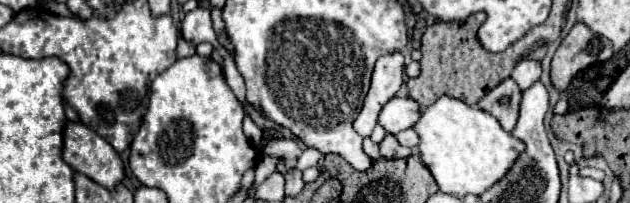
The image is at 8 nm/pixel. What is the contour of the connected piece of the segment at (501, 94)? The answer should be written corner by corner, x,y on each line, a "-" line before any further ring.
507,78
497,88
489,90
479,102
479,108
489,112
493,118
499,120
503,130
511,132
519,118
519,104
521,104
521,90
519,86

